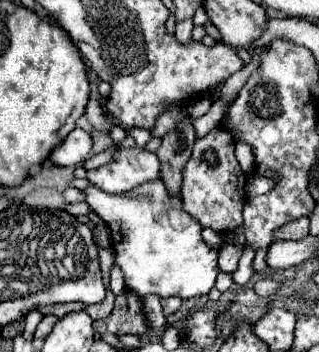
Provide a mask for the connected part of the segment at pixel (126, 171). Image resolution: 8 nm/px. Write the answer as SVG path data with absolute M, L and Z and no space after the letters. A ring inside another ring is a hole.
M115 125L109 131L109 137L115 145L113 159L97 169L87 171L87 179L91 185L95 185L111 195L121 195L143 181L159 179L159 161L157 161L155 153L141 149L137 145L131 149L121 147L123 139L127 137L127 133L121 125Z

